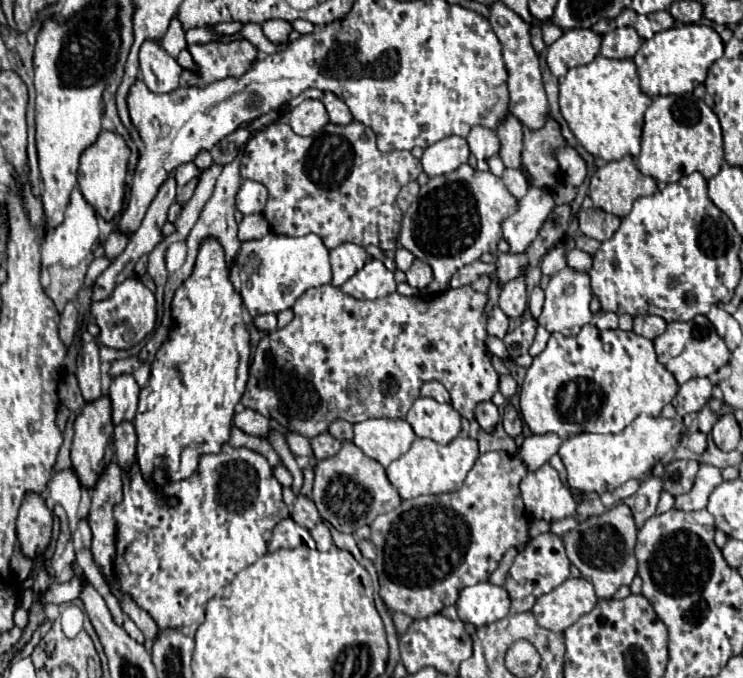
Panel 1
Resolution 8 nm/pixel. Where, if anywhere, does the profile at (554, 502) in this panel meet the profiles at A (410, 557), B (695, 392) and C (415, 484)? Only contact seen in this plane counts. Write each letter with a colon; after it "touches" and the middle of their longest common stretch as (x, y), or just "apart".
A: touches (521, 497)
B: apart
C: apart

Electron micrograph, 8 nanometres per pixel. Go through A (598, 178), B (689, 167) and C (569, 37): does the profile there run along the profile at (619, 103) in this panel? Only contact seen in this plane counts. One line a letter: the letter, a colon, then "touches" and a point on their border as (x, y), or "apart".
A: touches (622, 158)
B: touches (642, 128)
C: touches (579, 66)

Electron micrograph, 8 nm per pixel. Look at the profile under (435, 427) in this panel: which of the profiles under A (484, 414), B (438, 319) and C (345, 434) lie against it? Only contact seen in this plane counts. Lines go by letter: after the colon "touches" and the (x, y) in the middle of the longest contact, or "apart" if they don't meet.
A: apart
B: touches (412, 404)
C: apart

